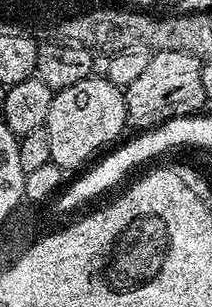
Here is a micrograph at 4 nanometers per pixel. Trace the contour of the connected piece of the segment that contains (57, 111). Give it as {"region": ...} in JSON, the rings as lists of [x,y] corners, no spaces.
{"region":[[[90,76],[79,80],[79,84],[71,84],[71,88],[56,91],[51,100],[51,112],[47,112],[45,131],[51,140],[50,162],[61,167],[62,171],[69,172],[76,166],[81,166],[96,150],[104,151],[108,142],[116,143],[121,129],[126,129],[125,96],[122,87],[111,84],[104,76]]]}

